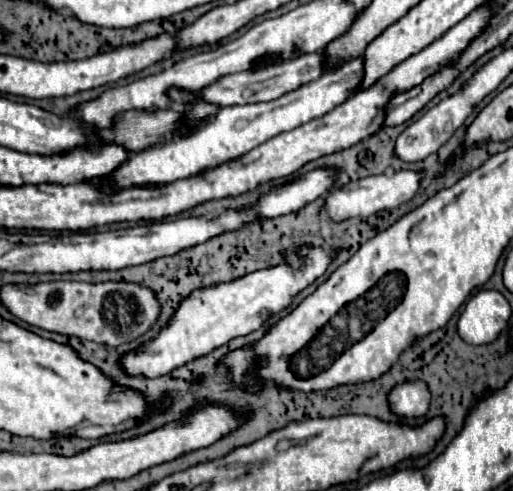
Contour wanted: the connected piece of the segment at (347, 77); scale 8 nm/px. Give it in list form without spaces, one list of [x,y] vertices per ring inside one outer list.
[[[355,58],[343,64],[337,72],[323,74],[319,80],[313,80],[311,84],[303,84],[303,88],[297,88],[295,92],[287,92],[287,96],[281,96],[279,100],[221,108],[219,114],[215,114],[215,118],[203,124],[197,132],[185,138],[175,138],[169,144],[153,146],[149,150],[133,154],[127,158],[127,164],[121,164],[119,168],[115,168],[115,172],[111,172],[111,176],[101,176],[99,180],[115,180],[115,184],[123,184],[123,188],[129,188],[131,184],[141,186],[141,184],[175,182],[181,178],[195,176],[195,172],[211,170],[223,162],[247,154],[255,146],[267,142],[269,138],[281,132],[293,130],[313,118],[325,116],[331,108],[343,104],[351,94],[357,92],[361,78],[363,78],[363,60]]]

